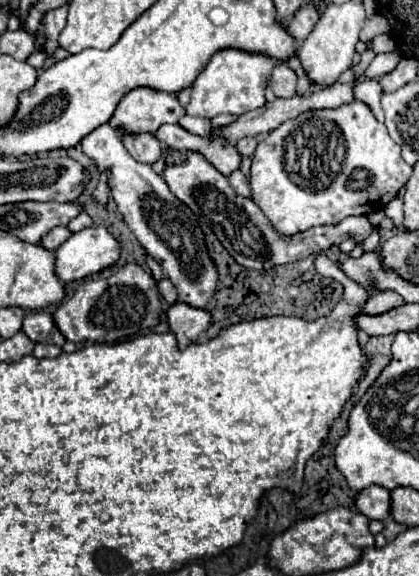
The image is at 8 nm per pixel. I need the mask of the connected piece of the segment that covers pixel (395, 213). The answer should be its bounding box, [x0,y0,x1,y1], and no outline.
[386,198,402,226]

